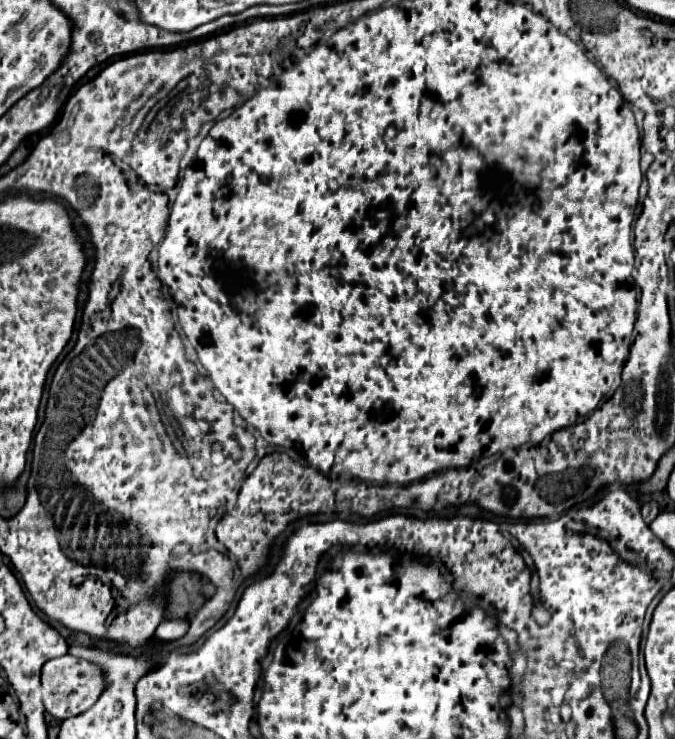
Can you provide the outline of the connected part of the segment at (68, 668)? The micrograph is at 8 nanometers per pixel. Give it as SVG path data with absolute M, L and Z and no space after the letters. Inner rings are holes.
M62 655L50 659L42 667L42 693L44 693L44 707L56 719L68 719L84 711L88 711L98 700L104 689L104 679L100 670L90 665L90 662Z

